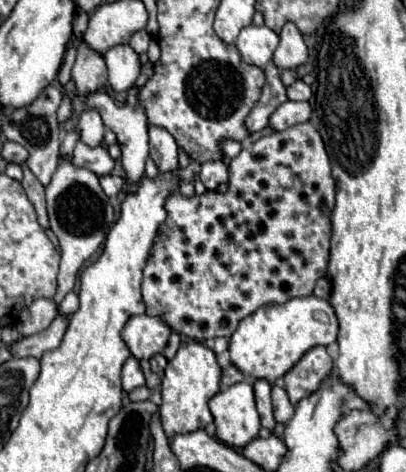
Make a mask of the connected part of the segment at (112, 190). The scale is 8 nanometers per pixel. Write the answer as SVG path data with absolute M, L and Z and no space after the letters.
M113 175L99 177L99 183L101 183L105 195L109 195L109 197L115 197L121 191L121 187L123 187L123 179L121 177L113 177Z

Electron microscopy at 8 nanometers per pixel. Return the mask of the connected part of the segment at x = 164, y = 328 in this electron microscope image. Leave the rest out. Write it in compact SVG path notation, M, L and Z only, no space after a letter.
M135 315L123 327L123 341L127 343L133 357L151 359L161 353L171 335L171 327L161 317L151 315Z

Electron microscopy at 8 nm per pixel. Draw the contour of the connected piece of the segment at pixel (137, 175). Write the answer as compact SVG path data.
M131 89L129 91L129 97L127 97L127 103L125 105L115 105L115 101L107 95L107 93L101 93L101 91L93 91L89 95L85 95L85 103L99 111L99 115L103 117L103 123L115 131L117 135L117 141L121 145L121 151L123 151L123 167L127 171L127 177L129 177L129 191L135 189L135 183L145 175L145 159L149 157L149 137L147 137L147 115L145 115L145 109L139 105L139 99L137 99L137 91L139 89Z

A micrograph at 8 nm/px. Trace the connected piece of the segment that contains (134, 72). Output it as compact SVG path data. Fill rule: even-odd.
M115 45L105 53L109 83L115 91L127 91L139 77L139 55L129 45Z

